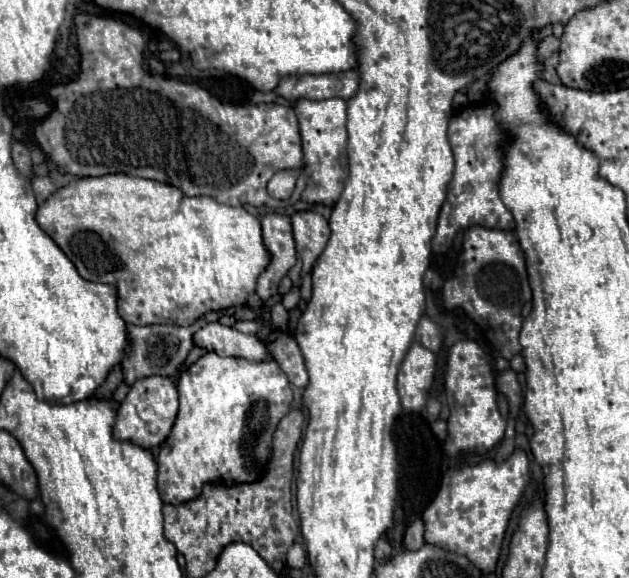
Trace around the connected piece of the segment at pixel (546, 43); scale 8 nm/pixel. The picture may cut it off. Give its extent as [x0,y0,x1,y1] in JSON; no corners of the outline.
[536,36,560,60]

